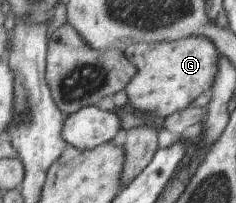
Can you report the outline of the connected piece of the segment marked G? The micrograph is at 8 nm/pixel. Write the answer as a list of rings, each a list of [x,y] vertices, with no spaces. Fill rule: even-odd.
[[[194,35],[178,41],[133,43],[126,48],[126,56],[137,67],[137,74],[124,90],[137,112],[150,112],[162,118],[186,110],[200,94],[210,90],[218,78],[219,52],[204,36]]]

